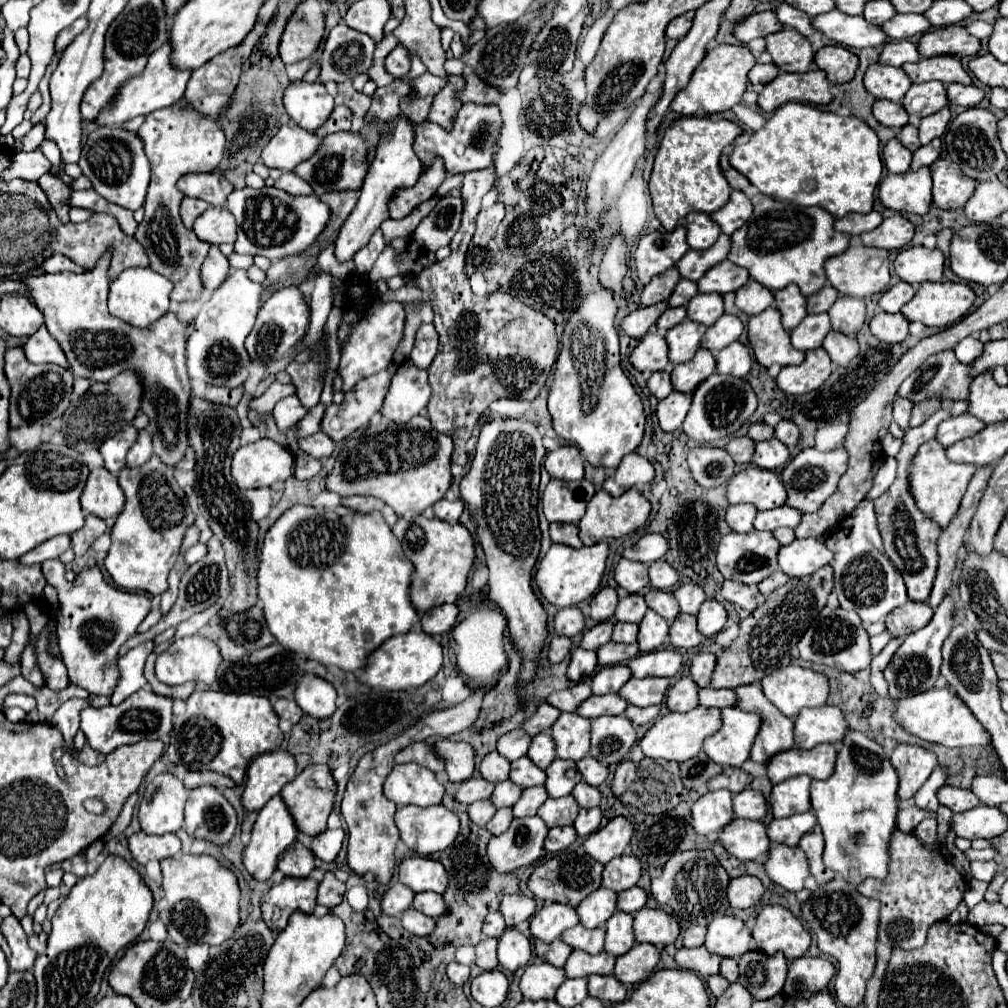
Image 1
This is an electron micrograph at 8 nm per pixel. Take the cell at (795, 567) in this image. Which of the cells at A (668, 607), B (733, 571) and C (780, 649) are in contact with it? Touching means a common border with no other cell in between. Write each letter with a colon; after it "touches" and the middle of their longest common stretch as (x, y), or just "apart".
A: apart
B: touches (776, 558)
C: touches (802, 576)

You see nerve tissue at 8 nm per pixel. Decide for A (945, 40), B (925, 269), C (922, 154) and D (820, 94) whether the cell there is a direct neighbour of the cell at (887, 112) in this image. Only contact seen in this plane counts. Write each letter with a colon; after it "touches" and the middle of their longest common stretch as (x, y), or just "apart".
A: apart
B: apart
C: apart
D: apart

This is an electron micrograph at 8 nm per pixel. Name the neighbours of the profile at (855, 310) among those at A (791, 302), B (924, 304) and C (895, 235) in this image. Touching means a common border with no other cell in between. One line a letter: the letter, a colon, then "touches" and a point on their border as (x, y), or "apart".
A: apart
B: apart
C: apart

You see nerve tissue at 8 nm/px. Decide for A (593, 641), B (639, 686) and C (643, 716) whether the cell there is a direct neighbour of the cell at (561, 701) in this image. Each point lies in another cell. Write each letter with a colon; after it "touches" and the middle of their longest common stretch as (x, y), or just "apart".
A: apart
B: apart
C: apart

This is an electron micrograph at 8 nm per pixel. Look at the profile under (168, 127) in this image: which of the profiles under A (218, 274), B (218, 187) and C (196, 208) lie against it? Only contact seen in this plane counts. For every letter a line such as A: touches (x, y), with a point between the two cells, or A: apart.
A: touches (200, 269)
B: touches (187, 174)
C: touches (180, 216)

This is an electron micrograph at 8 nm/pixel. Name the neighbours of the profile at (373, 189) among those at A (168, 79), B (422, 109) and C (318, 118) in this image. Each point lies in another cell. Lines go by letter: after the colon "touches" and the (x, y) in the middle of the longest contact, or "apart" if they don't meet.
A: apart
B: touches (408, 116)
C: apart

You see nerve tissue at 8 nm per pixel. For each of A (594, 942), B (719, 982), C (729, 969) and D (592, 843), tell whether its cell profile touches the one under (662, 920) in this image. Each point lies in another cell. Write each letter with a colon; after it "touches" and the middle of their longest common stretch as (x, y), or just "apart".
A: apart
B: apart
C: apart
D: apart

